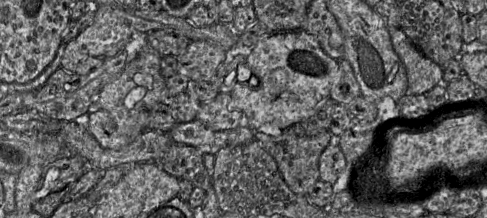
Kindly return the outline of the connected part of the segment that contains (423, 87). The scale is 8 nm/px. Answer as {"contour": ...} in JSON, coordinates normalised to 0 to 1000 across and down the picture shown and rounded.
{"contour":[[[797,124],[797,138],[809,234],[834,317],[836,436],[875,436],[908,385],[910,312],[875,261],[821,124]]]}

